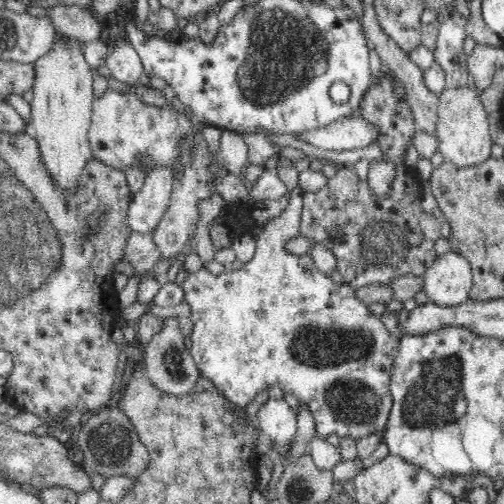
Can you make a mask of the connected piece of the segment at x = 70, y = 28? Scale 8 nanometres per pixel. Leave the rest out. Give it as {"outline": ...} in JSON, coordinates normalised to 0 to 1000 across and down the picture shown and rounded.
{"outline":[[[135,8],[95,16],[95,30],[109,63],[143,67],[155,73],[159,83],[175,83],[198,77],[206,48],[202,36],[159,12]]]}

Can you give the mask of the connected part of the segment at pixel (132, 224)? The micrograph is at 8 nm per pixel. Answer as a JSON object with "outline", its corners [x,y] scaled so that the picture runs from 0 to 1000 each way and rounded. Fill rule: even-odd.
{"outline":[[[310,323],[310,333],[286,357],[286,369],[260,391],[252,417],[252,446],[260,460],[298,462],[313,452],[317,437],[331,431],[337,385],[341,385],[343,349],[353,335],[321,331]]]}

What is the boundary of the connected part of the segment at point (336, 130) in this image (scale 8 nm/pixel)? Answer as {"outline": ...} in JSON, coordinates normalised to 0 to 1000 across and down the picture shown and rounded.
{"outline":[[[704,228],[585,272],[647,298],[681,300],[698,298],[698,294],[714,298],[714,294],[726,294],[744,284],[748,250]]]}

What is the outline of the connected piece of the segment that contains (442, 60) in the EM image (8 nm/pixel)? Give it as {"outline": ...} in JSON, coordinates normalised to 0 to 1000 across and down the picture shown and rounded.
{"outline":[[[899,20],[873,42],[861,121],[881,137],[883,175],[903,177],[935,169],[927,137],[921,83],[927,75],[927,42]]]}

